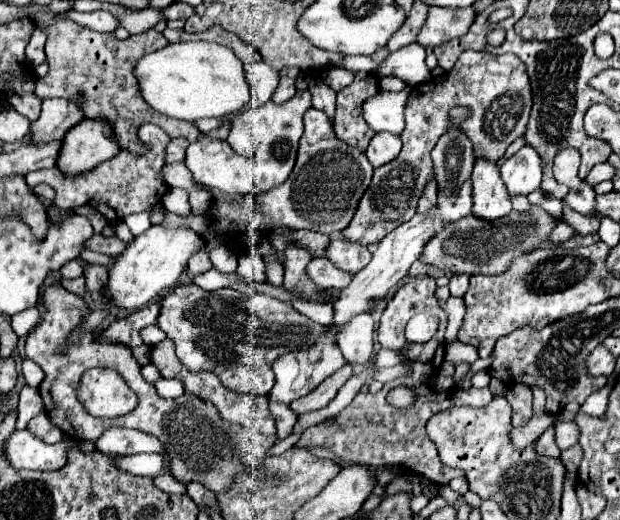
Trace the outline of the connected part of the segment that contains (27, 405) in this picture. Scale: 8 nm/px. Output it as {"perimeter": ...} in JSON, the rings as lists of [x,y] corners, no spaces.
{"perimeter":[[[24,386],[20,392],[20,406],[18,406],[18,428],[26,428],[26,424],[42,412],[42,398],[38,394],[38,388]]]}

